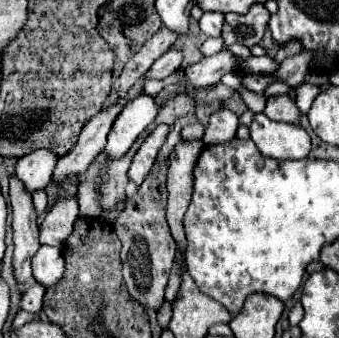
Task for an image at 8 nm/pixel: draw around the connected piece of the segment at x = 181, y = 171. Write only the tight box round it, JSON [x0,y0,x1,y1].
[167,141,205,249]

